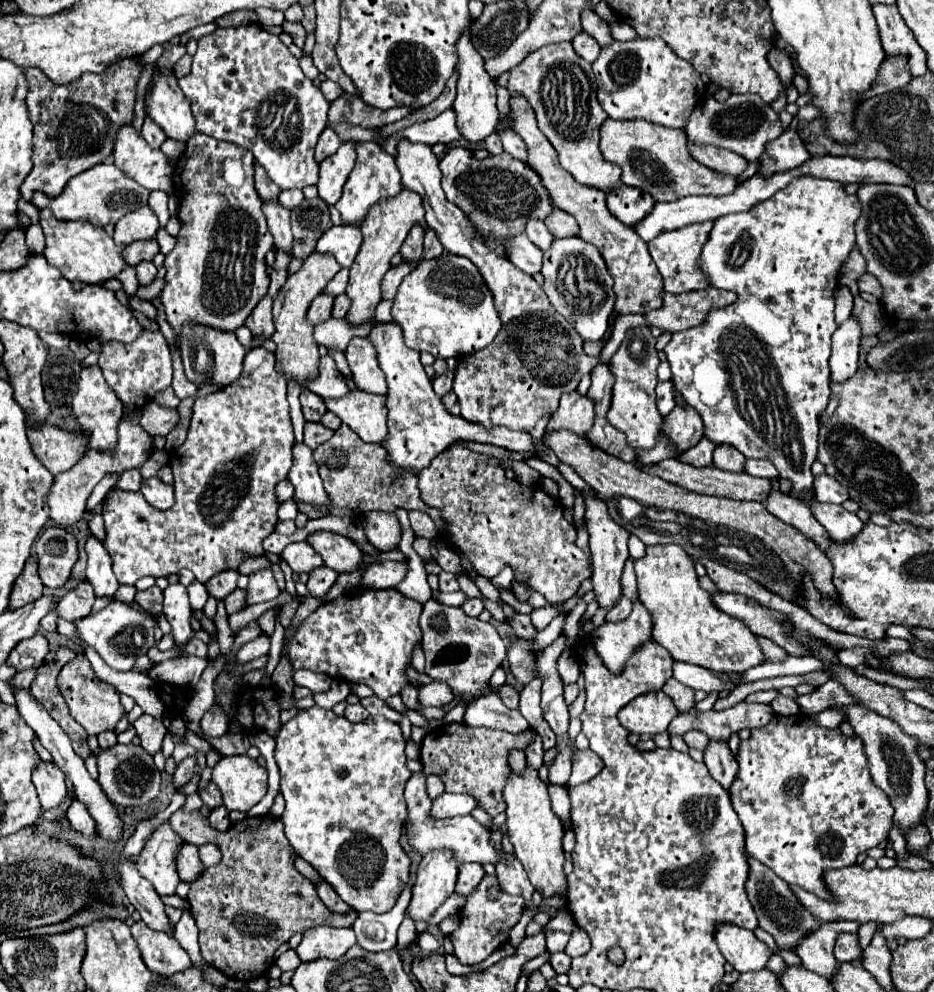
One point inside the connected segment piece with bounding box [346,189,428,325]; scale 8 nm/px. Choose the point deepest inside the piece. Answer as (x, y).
(385, 228)

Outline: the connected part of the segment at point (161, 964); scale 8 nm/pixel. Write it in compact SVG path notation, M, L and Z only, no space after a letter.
M144 921L132 925L132 937L136 939L144 963L152 973L172 975L190 967L190 957L180 943L174 937L166 937L166 933L152 931Z

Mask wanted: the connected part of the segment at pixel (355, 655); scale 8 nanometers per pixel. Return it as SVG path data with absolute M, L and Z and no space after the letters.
M368 589L360 597L338 595L334 601L322 603L314 613L310 613L292 637L284 637L282 655L290 657L294 669L310 669L316 673L324 673L332 679L342 679L348 683L364 683L368 685L380 699L388 699L398 695L398 691L408 685L406 669L412 661L412 649L420 643L420 627L418 617L422 613L422 605L414 599L404 597L396 589Z

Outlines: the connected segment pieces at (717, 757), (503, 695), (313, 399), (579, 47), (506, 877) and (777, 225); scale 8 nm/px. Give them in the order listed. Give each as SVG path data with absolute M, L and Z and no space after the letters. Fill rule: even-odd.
M710 741L708 749L704 753L704 763L706 763L710 775L728 791L732 781L738 775L738 763L736 763L732 751L728 749L728 743Z
M510 685L500 687L500 699L502 699L502 703L504 703L506 707L510 707L510 709L518 709L518 691L512 689Z
M310 391L300 393L300 405L302 405L302 413L304 413L306 421L320 421L322 413L326 413L324 399Z
M578 33L574 39L572 39L572 47L574 47L574 51L582 57L582 59L586 59L588 63L592 63L596 57L598 57L598 53L600 53L600 45L598 45L598 41L594 41L594 37L590 37L588 33Z
M504 853L504 859L506 859L504 863L496 863L496 877L500 881L500 887L510 895L518 895L530 901L534 893L534 885L526 877L522 863L510 853Z
M802 175L794 181L790 181L790 185L786 185L782 191L774 193L774 197L754 205L754 209L744 211L744 213L734 213L734 215L726 215L722 219L716 221L716 225L712 227L710 239L702 249L702 257L700 257L700 267L706 273L706 277L710 279L712 287L718 289L730 289L738 295L736 303L728 305L726 309L714 309L706 323L686 329L686 331L678 331L672 333L670 343L664 347L664 353L668 357L668 363L672 367L672 379L676 389L686 397L688 405L694 407L698 411L698 415L704 421L704 437L710 439L714 445L732 445L736 447L744 457L748 459L770 459L776 469L780 471L780 477L790 479L792 481L792 489L810 489L814 477L810 473L810 465L816 461L816 445L818 445L818 413L822 413L822 409L826 409L826 401L830 397L830 367L828 367L828 359L830 359L830 337L834 333L834 329L838 327L834 321L834 291L838 289L838 269L840 265L846 261L848 253L854 249L856 245L856 237L854 237L854 225L860 217L860 199L856 195L848 195L844 191L844 185L838 181L830 181L830 179L820 179L820 177L812 177L812 175ZM702 357L712 357L720 363L720 367L728 373L728 385L726 385L726 397L718 407L706 407L700 397L696 395L696 389L692 385L692 367L696 363L702 361Z

